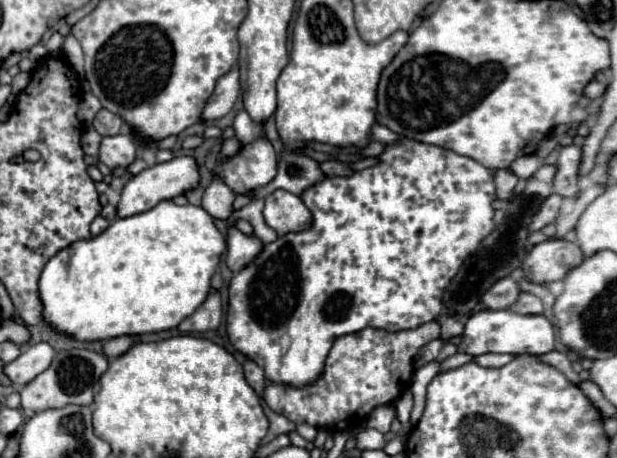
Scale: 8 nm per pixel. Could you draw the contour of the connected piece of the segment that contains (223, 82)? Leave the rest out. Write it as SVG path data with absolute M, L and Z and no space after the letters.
M234 65L234 69L230 69L230 73L226 73L218 79L216 89L206 103L206 109L202 115L204 121L224 117L236 103L238 95L240 95L240 67Z

